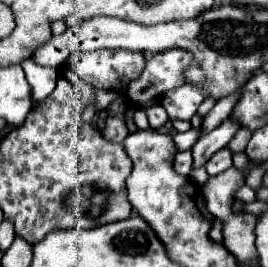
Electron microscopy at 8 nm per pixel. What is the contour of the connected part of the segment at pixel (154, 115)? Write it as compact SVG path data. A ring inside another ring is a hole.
M154 103L146 109L146 115L148 115L148 121L150 121L150 127L152 129L160 129L166 121L168 121L168 115L164 111L164 107L160 103Z

